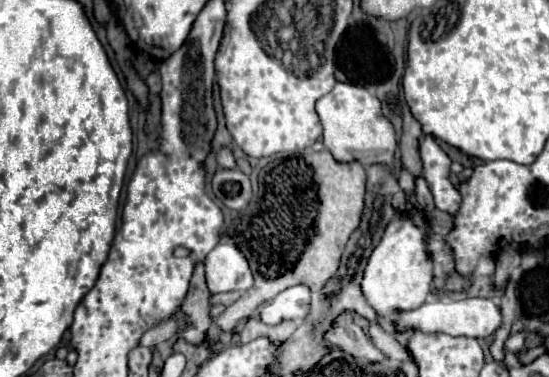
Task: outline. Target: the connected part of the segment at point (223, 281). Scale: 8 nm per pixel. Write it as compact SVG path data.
M221 243L205 257L205 279L211 293L247 291L253 287L249 261L235 243Z

